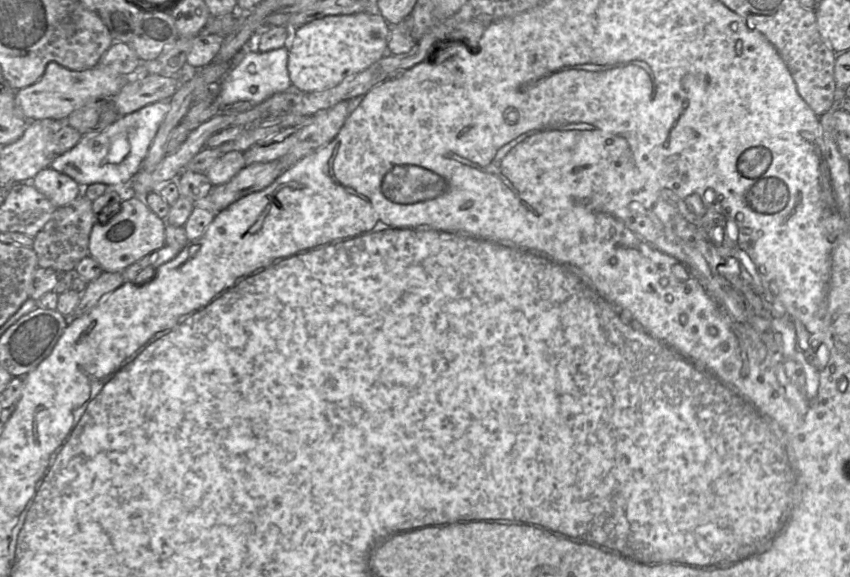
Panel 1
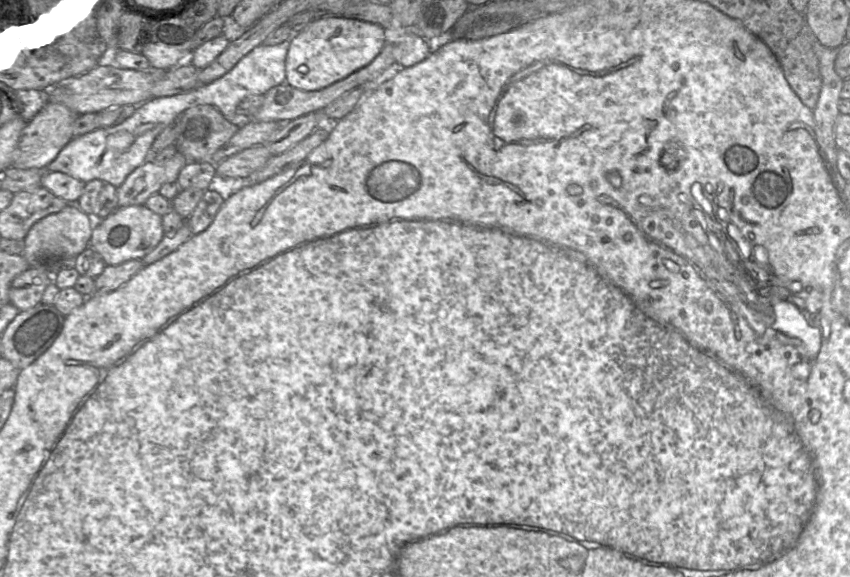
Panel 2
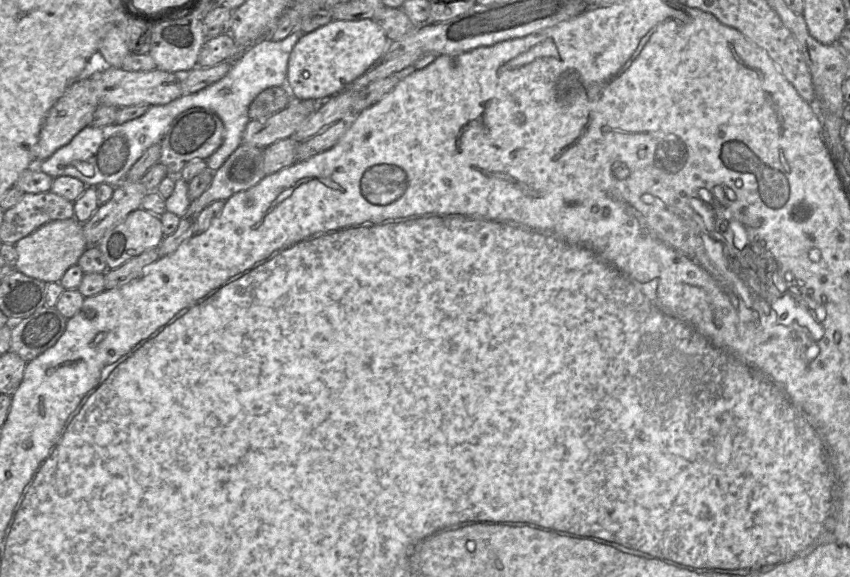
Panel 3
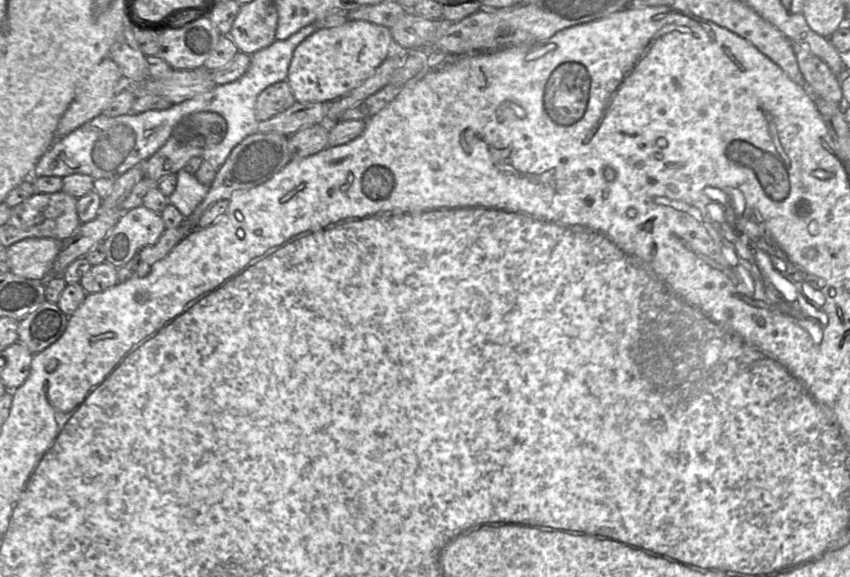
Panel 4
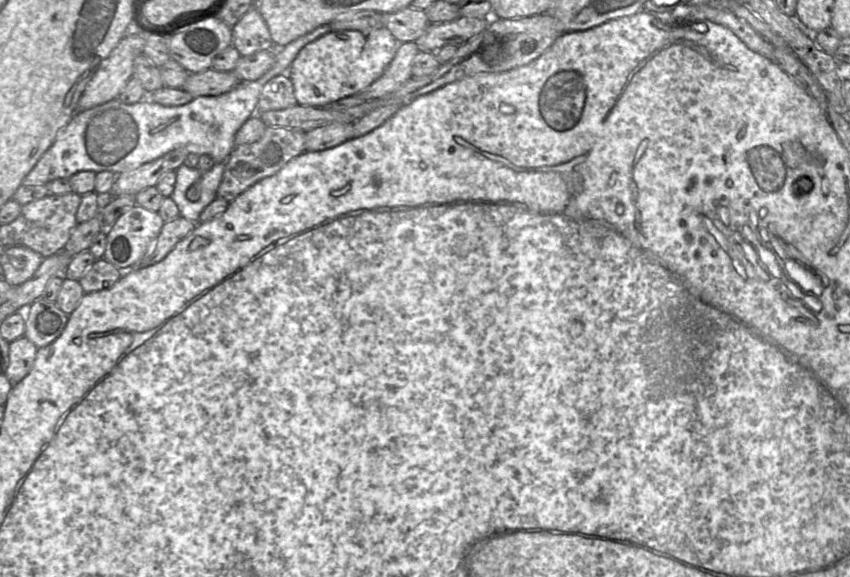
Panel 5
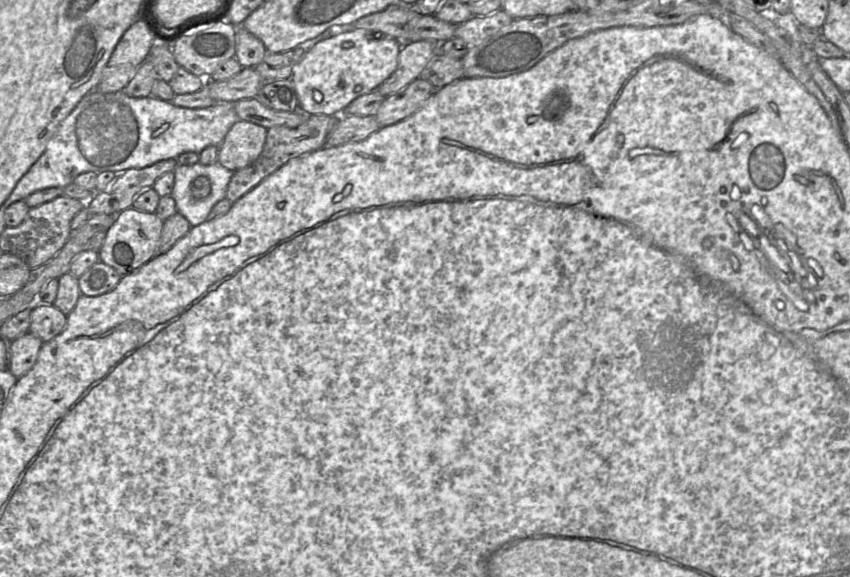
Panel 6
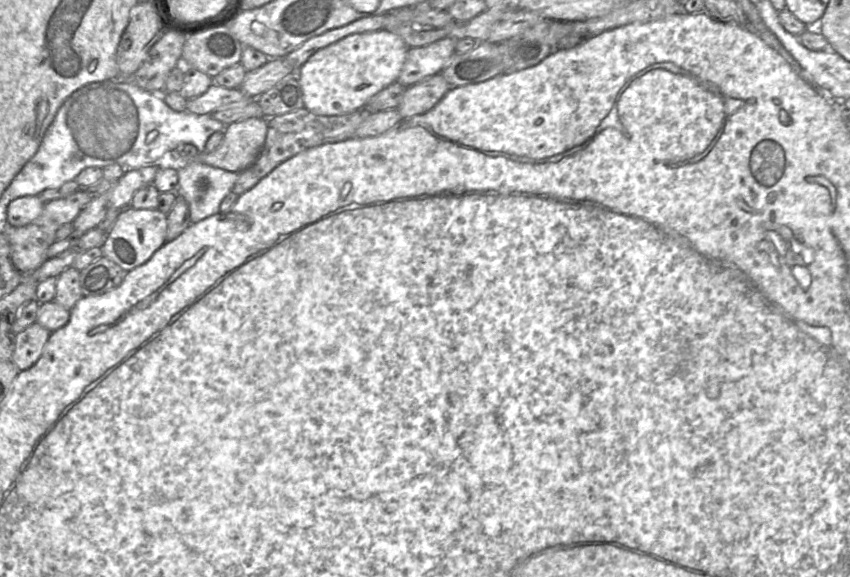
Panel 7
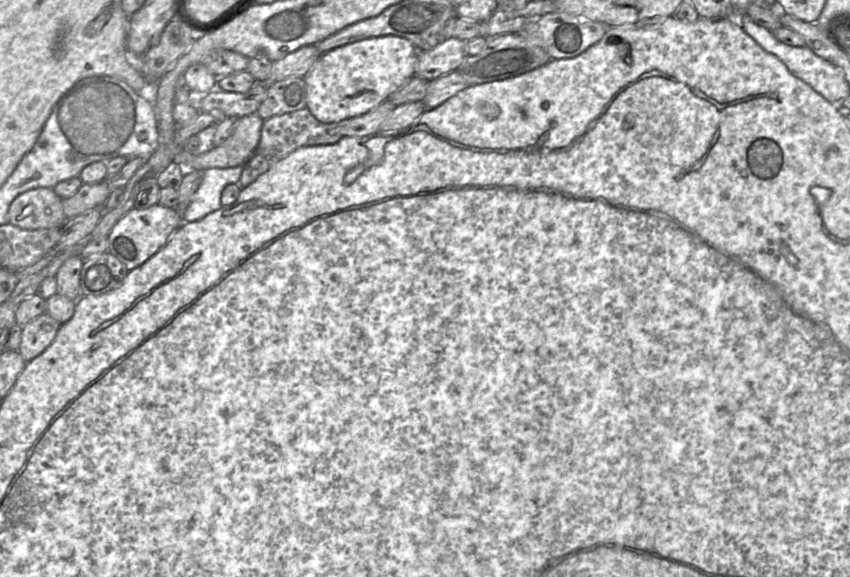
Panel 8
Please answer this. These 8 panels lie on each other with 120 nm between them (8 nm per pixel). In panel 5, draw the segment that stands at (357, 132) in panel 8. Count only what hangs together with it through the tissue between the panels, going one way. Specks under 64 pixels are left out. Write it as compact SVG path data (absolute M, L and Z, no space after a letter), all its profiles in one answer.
M269 126L258 141L234 147L225 161L225 171L217 198L231 202L258 181L277 173L292 158L305 151L305 134L302 130Z

